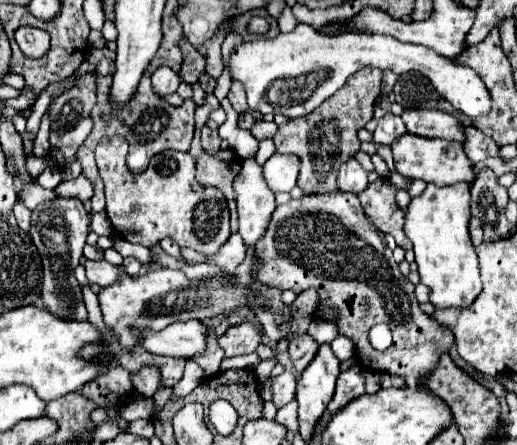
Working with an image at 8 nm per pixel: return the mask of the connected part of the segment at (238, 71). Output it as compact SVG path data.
M297 24L289 34L279 34L275 38L257 38L253 42L243 42L231 50L229 74L239 80L247 92L247 104L251 110L261 114L285 114L291 118L301 118L311 114L321 102L331 98L345 80L361 70L363 66L377 64L381 70L393 70L397 74L421 72L431 80L439 96L451 102L463 114L477 118L491 110L491 94L481 78L463 64L455 64L449 58L417 44L405 44L393 36L381 34L357 34L347 32L343 36L323 36L309 24Z

